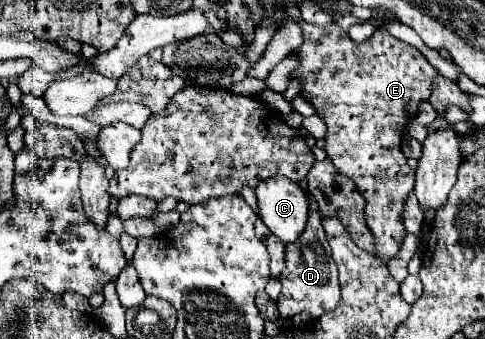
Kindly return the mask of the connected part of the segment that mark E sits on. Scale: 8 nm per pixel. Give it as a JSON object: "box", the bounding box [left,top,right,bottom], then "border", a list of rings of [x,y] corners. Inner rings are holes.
{"box":[296,22,438,264],"border":[[[300,22],[304,32],[304,42],[300,46],[300,62],[302,66],[296,70],[296,78],[302,80],[302,96],[314,106],[316,114],[326,122],[328,134],[326,134],[326,154],[334,162],[334,166],[350,176],[358,192],[366,200],[364,216],[370,232],[374,234],[374,254],[384,264],[388,264],[392,258],[398,256],[406,228],[404,228],[404,204],[408,194],[414,188],[414,170],[406,164],[404,154],[400,152],[402,136],[396,132],[396,126],[404,126],[408,120],[416,116],[418,104],[430,98],[432,92],[432,80],[438,74],[436,68],[424,58],[420,50],[414,46],[394,38],[388,30],[380,28],[372,34],[372,38],[364,44],[354,44],[340,26],[332,24],[326,30],[320,26],[312,26],[306,22]]]}

